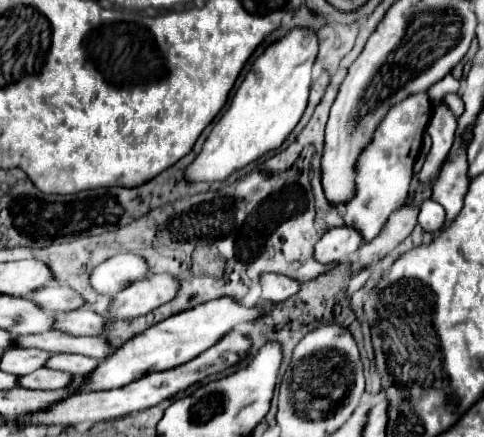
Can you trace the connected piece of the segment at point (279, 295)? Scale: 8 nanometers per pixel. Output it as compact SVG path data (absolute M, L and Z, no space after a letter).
M262 273L260 285L262 285L262 301L272 301L272 303L284 301L300 289L298 281L278 273Z

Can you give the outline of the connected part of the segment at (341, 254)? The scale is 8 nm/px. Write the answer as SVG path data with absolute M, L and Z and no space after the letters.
M336 227L322 235L316 243L316 259L320 263L340 263L350 257L362 243L362 235L352 227Z

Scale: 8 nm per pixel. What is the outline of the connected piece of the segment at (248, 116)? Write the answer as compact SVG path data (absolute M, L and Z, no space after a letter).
M294 27L270 43L252 63L228 111L208 135L202 153L186 169L190 181L222 181L236 169L278 149L300 121L312 83L312 65L318 55L318 35L308 27Z

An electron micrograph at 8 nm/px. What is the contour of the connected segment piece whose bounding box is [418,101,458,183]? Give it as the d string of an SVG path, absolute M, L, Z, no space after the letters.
M444 101L436 103L434 111L432 111L432 119L428 123L428 135L432 137L432 149L426 155L426 161L418 173L420 183L430 181L438 173L444 157L448 155L448 151L454 143L456 127L458 127L458 121L456 121L454 113L450 111L450 107Z

